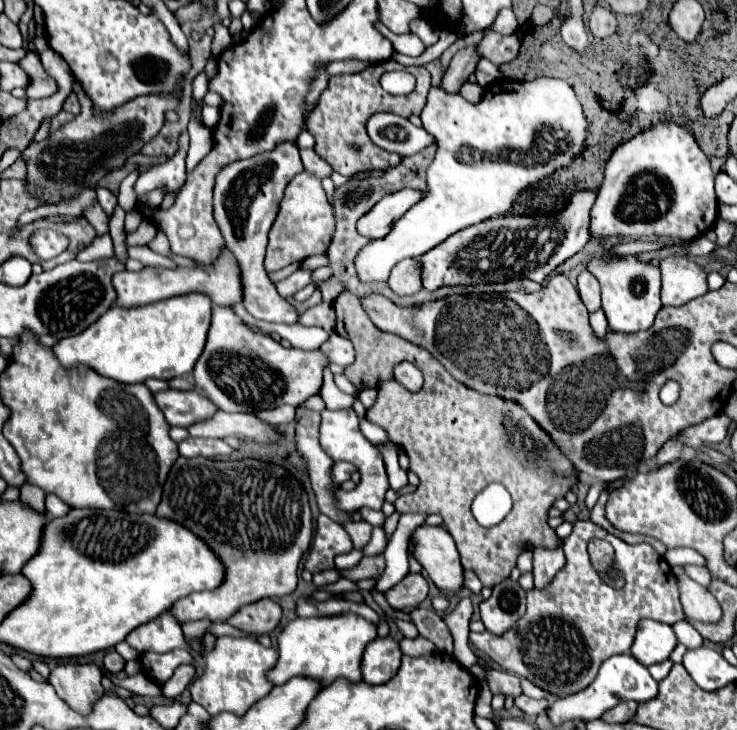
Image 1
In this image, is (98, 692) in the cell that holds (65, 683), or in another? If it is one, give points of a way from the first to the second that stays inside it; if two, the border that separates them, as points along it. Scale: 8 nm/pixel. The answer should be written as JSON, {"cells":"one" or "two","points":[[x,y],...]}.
{"cells":"one","points":[[84,686]]}

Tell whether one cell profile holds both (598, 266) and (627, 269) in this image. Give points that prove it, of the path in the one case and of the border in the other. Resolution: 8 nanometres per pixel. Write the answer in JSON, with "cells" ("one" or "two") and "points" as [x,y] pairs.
{"cells":"one","points":[[612,270]]}

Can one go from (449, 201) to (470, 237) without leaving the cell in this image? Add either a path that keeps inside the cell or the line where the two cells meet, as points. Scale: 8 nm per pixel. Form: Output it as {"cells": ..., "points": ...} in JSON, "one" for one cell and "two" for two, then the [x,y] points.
{"cells":"two","points":[[441,242],[444,242],[446,238],[452,237],[452,234],[464,230],[464,228],[469,228],[474,224],[478,224],[478,222],[492,219]]}

